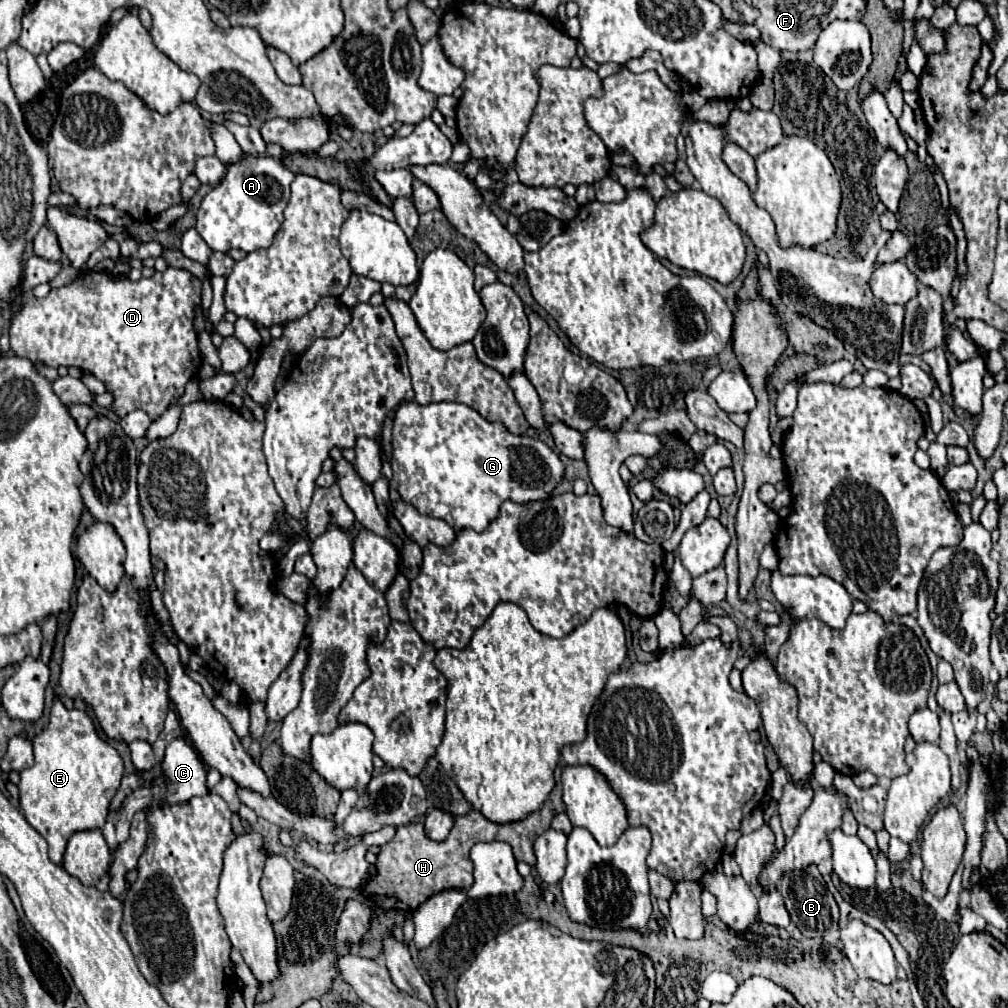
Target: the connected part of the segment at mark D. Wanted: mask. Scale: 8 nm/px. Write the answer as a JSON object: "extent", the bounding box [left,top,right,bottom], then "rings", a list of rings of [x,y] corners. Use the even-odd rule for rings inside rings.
{"extent":[9,267,201,419],"rings":[[[167,267],[167,271],[155,271],[153,277],[129,281],[127,277],[115,277],[111,273],[79,273],[79,277],[59,289],[51,289],[47,297],[27,297],[23,307],[13,315],[9,325],[11,351],[17,357],[25,357],[33,363],[47,367],[79,367],[93,373],[113,393],[115,401],[111,409],[123,417],[135,409],[143,409],[151,419],[157,419],[169,405],[173,405],[185,391],[189,379],[201,365],[197,349],[197,333],[193,327],[195,307],[201,303],[201,281],[189,271]]]}

